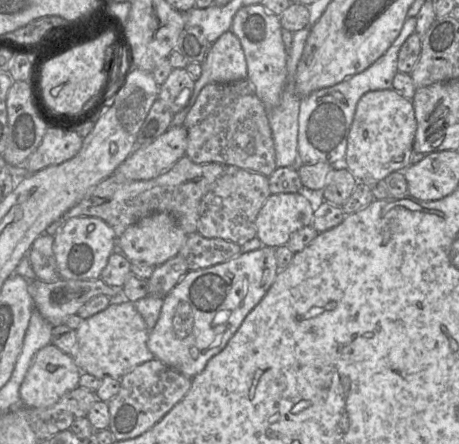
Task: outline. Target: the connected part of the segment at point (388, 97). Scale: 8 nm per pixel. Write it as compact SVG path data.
M394 89L365 93L358 101L351 124L345 161L347 169L360 180L383 180L392 172L404 171L410 159L417 130L415 111L410 99Z

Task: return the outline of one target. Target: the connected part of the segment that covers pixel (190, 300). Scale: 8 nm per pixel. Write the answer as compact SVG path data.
M262 246L207 268L188 270L165 296L158 321L149 333L147 347L154 358L190 378L201 373L208 361L226 346L248 313L273 284L278 274L276 248Z

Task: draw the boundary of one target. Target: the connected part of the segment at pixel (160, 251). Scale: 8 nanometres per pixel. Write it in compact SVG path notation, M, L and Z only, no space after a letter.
M157 212L130 225L118 238L118 245L122 254L131 263L145 262L156 267L177 255L187 237L188 235L180 228L171 214Z

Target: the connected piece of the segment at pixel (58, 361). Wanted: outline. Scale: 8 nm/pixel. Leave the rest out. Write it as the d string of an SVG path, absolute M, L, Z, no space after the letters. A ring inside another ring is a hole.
M53 343L46 345L35 354L20 386L21 405L38 408L55 404L66 393L79 386L81 374L71 354L63 352Z

